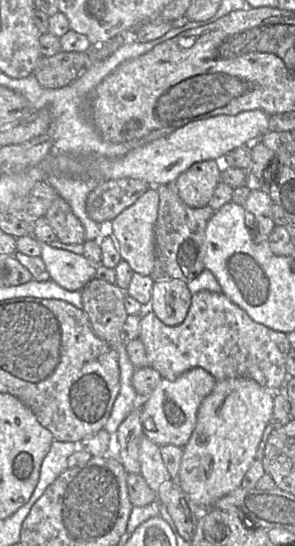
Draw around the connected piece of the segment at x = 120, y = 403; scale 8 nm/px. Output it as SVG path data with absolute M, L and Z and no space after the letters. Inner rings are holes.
M125 345L116 346L118 353L118 363L120 369L120 391L114 402L111 415L105 425L106 430L111 435L116 435L120 424L136 407L137 393L132 387L132 376L136 368L131 364L125 350Z

